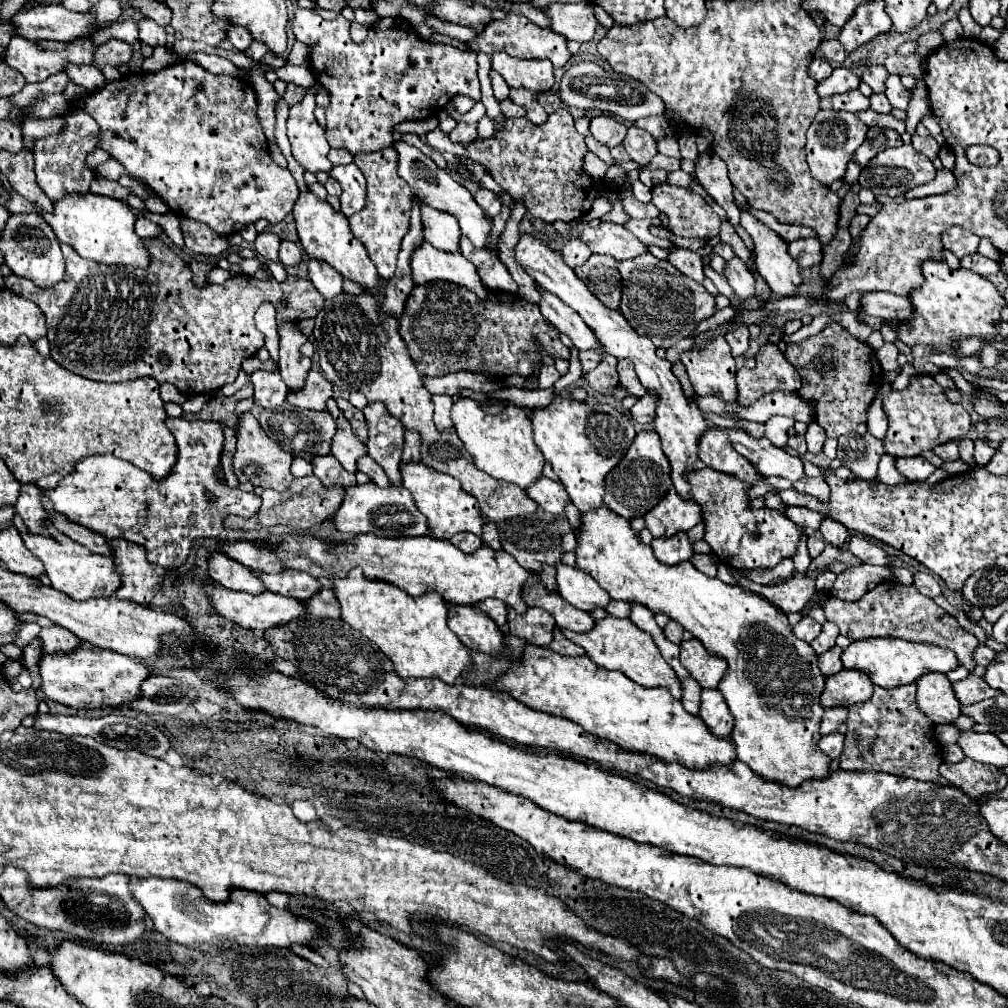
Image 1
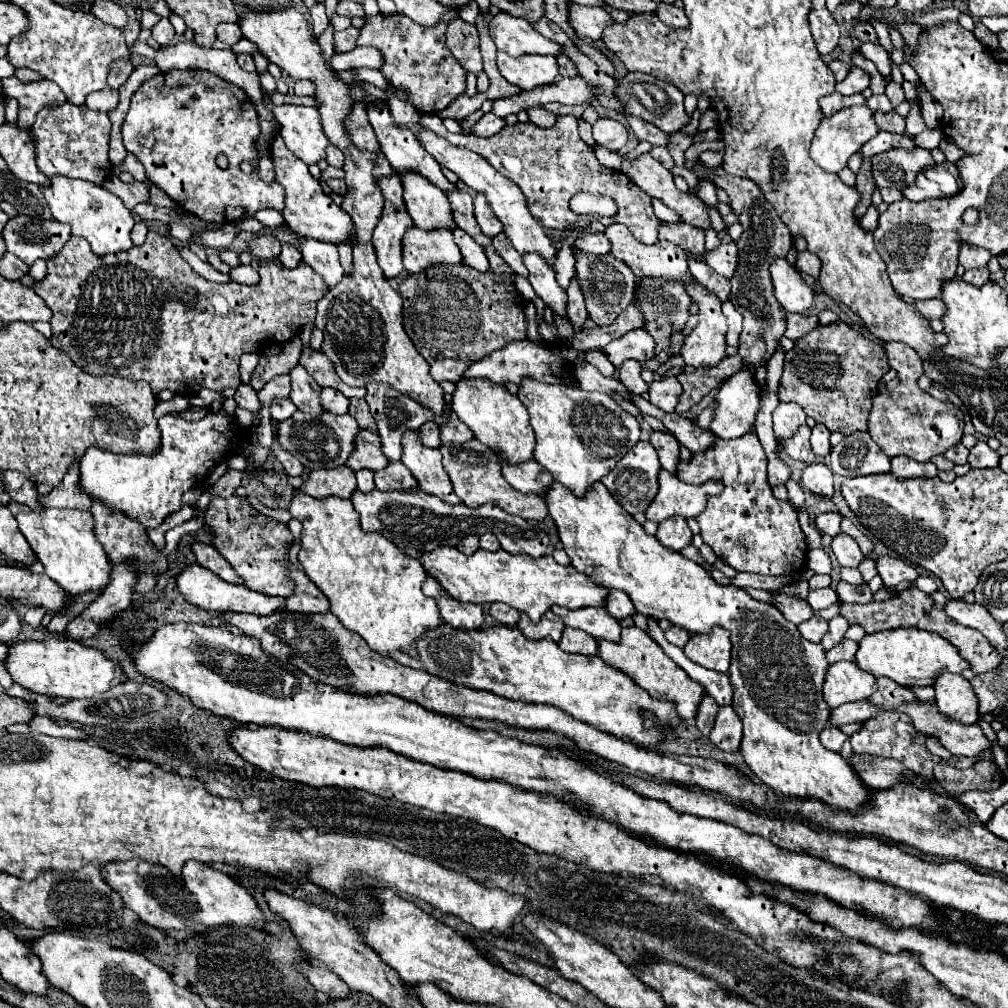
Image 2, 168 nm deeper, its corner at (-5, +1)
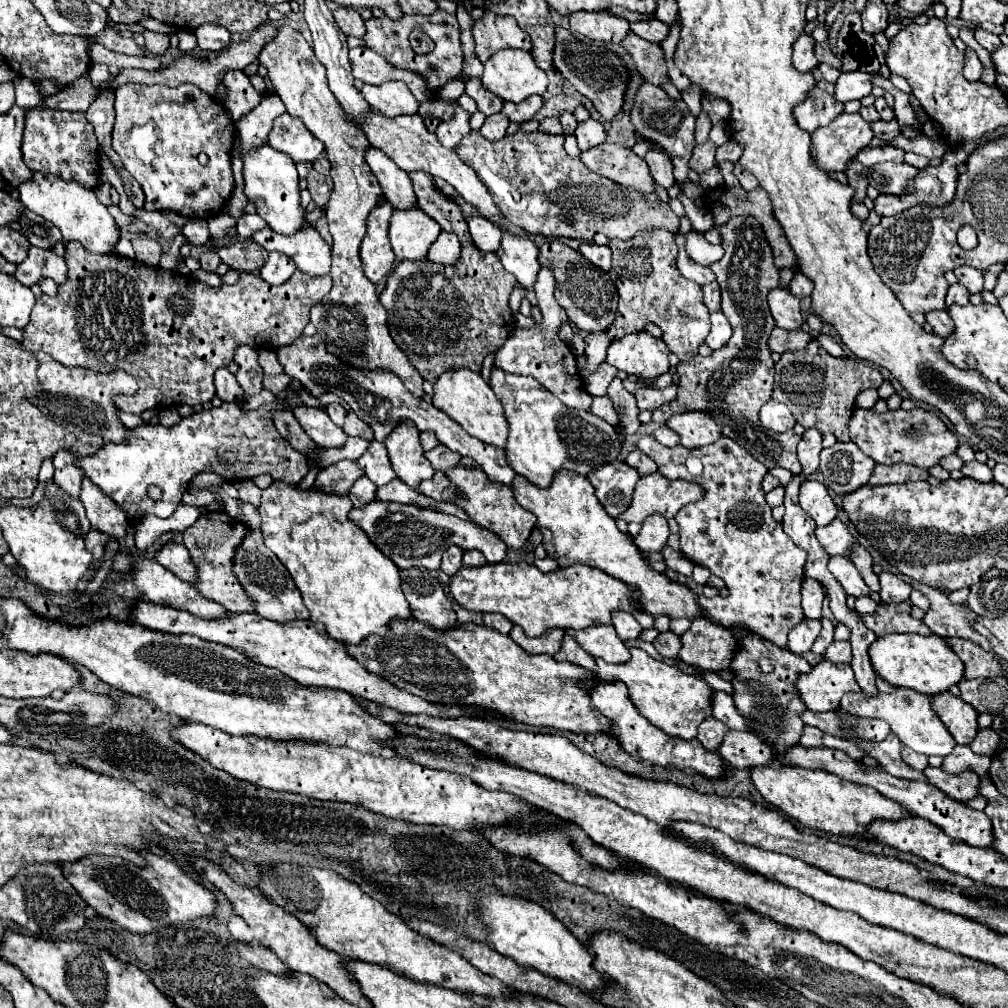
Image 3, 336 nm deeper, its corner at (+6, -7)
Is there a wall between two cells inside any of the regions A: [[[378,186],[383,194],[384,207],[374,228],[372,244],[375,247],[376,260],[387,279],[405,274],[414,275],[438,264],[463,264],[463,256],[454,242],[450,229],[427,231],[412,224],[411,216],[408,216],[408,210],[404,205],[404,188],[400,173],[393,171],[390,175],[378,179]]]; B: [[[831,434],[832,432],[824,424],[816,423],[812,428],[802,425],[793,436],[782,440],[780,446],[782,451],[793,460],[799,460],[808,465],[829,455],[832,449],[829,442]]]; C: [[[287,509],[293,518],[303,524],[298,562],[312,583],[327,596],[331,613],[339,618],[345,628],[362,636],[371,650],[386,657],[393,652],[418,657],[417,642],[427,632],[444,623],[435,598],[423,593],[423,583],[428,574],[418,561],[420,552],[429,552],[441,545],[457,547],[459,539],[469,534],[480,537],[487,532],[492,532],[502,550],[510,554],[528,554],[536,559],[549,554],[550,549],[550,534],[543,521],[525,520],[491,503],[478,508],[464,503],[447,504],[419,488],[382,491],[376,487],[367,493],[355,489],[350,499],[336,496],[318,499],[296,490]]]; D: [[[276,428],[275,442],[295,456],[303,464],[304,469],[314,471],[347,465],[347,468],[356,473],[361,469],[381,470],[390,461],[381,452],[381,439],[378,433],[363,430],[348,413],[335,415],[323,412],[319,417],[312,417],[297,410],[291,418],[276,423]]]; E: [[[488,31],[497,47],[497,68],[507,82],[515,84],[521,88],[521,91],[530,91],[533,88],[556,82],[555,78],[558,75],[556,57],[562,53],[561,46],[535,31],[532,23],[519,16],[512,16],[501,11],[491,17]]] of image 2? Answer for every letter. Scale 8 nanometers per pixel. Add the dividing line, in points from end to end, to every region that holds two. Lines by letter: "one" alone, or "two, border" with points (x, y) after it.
A: two, border (414, 225), (405, 233), (401, 241), (401, 260), (405, 273)
B: two, border (810, 428), (809, 444), (817, 460)
C: two, border (350, 498), (358, 513), (359, 526), (364, 531), (382, 534), (404, 553), (416, 557)
D: two, border (361, 428), (353, 442), (353, 451), (346, 458), (346, 464)
E: two, border (497, 51), (500, 50), (513, 57), (532, 53), (549, 54), (555, 57)

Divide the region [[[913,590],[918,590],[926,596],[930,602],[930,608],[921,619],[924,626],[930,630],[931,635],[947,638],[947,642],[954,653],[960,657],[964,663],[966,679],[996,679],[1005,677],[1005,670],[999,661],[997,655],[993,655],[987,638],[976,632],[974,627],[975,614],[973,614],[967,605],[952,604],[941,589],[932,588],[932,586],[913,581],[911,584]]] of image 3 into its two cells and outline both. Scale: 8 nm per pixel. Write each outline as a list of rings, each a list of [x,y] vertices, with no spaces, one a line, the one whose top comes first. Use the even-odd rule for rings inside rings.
[[[913,581],[911,588],[922,592],[931,602],[928,612],[921,619],[931,635],[947,639],[955,637],[971,640],[981,648],[991,651],[987,638],[973,628],[975,614],[967,605],[952,604],[944,591],[925,583]]]
[[[952,637],[947,642],[964,663],[966,679],[996,679],[1005,677],[1005,670],[997,655],[981,648],[971,640]]]

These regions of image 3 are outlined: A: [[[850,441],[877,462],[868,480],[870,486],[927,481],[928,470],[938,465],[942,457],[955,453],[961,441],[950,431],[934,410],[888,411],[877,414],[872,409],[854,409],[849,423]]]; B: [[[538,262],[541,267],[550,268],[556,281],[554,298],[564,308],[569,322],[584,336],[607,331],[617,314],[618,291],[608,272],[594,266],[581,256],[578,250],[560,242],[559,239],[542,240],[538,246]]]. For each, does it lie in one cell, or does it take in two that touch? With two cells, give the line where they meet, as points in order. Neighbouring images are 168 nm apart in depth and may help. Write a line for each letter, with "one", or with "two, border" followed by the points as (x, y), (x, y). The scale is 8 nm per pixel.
A: two, border (877, 463), (891, 464), (903, 462), (927, 470)
B: one

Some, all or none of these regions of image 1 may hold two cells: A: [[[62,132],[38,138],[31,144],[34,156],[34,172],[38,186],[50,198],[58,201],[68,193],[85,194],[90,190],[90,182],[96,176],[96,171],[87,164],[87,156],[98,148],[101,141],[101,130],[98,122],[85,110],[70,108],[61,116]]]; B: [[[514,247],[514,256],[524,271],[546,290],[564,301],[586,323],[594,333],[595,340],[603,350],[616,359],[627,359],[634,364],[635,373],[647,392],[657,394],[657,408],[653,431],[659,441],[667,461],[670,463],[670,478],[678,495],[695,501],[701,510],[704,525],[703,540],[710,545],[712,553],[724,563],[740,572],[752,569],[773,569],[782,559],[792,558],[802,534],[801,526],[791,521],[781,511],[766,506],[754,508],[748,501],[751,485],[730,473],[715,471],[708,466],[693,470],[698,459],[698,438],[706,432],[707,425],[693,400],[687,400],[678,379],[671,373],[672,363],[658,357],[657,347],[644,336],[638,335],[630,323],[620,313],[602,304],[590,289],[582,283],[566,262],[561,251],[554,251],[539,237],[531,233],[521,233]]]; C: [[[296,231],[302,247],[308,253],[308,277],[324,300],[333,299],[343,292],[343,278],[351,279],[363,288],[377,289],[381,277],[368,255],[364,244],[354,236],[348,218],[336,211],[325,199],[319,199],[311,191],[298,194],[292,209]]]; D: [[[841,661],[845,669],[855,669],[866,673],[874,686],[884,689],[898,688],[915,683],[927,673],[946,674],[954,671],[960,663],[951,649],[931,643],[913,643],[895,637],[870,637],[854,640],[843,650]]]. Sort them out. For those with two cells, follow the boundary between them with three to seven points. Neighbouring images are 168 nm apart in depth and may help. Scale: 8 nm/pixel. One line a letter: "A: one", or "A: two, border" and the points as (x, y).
A: one
B: two, border (693, 470), (686, 476), (689, 497), (691, 499)
C: two, border (310, 258), (318, 258), (328, 262), (343, 277)
D: one

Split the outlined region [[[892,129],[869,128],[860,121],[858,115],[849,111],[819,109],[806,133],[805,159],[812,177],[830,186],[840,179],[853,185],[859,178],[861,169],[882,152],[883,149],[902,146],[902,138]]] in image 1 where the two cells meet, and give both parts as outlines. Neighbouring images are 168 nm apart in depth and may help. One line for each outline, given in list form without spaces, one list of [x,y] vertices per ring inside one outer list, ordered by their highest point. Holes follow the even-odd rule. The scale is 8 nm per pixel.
[[[819,109],[806,133],[805,159],[812,177],[828,186],[838,179],[843,180],[847,164],[854,151],[864,143],[868,130],[854,112]]]
[[[880,127],[869,128],[864,143],[854,151],[853,157],[847,164],[844,180],[853,185],[859,178],[861,169],[874,158],[875,155],[882,152],[883,149],[902,146],[902,138],[898,132],[892,129],[880,129]]]

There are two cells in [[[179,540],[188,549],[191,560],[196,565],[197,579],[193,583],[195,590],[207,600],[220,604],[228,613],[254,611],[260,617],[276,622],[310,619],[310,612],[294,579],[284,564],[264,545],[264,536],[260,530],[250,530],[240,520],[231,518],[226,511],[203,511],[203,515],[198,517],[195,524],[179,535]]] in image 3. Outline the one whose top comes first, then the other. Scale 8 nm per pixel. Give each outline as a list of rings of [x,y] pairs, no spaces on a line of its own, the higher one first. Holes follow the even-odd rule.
[[[203,511],[203,515],[198,517],[195,524],[186,528],[179,535],[181,544],[188,549],[191,560],[196,565],[197,579],[193,583],[195,590],[207,600],[220,604],[228,613],[253,612],[253,606],[250,599],[247,598],[247,593],[242,589],[235,573],[232,573],[236,548],[249,532],[250,529],[243,522],[231,518],[226,511]]]
[[[250,530],[233,557],[232,573],[235,573],[242,589],[250,599],[253,611],[260,617],[276,622],[308,620],[310,612],[302,599],[294,579],[284,564],[264,545],[264,536],[260,530]]]

